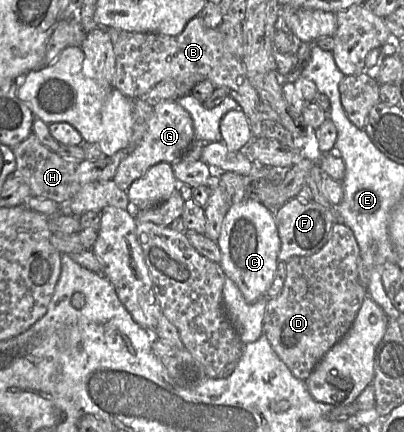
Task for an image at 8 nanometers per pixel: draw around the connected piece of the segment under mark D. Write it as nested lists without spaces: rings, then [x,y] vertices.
[[[337,221],[329,240],[319,251],[308,256],[295,256],[286,262],[286,277],[280,294],[268,297],[263,333],[296,378],[306,380],[309,377],[322,357],[350,329],[364,299],[368,296],[367,288],[359,281],[359,260],[360,247],[353,231],[341,221]]]

